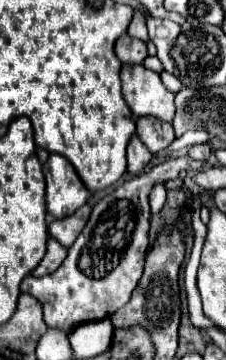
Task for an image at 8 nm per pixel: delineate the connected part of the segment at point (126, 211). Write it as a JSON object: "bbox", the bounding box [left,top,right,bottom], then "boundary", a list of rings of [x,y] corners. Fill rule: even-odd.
{"bbox":[21,156,205,333],"boundary":[[[185,156],[183,159],[171,159],[165,163],[159,163],[149,173],[143,173],[143,175],[133,177],[131,181],[125,181],[121,187],[117,187],[113,193],[103,197],[93,207],[85,229],[77,237],[77,241],[69,247],[69,253],[57,271],[45,275],[45,277],[27,275],[21,281],[21,293],[29,293],[43,303],[45,325],[49,329],[61,329],[67,333],[69,329],[73,329],[81,323],[111,317],[119,307],[123,307],[129,301],[133,289],[137,287],[137,283],[141,279],[143,259],[145,259],[145,251],[149,247],[149,193],[151,193],[151,189],[157,183],[167,183],[169,179],[175,179],[179,175],[179,171],[199,171],[203,167],[205,167],[205,161],[195,161],[189,156]]]}

